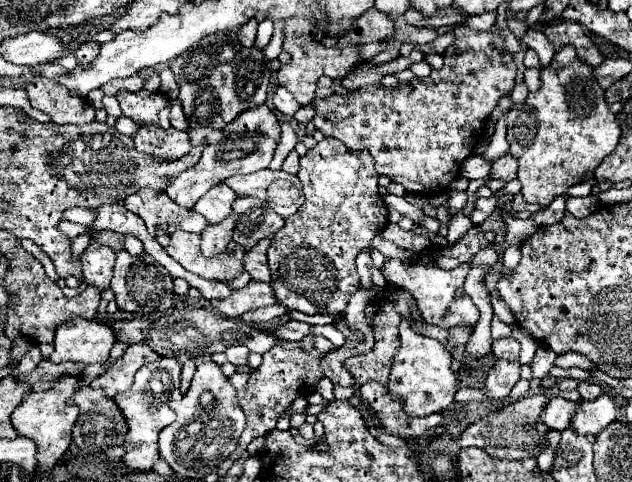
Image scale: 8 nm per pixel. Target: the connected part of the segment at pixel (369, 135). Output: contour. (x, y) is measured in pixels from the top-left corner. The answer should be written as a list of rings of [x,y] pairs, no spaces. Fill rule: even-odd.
[[[492,25],[486,31],[456,27],[454,43],[442,53],[442,69],[432,69],[428,77],[398,81],[394,87],[374,83],[348,91],[348,95],[332,93],[330,97],[314,105],[316,115],[312,117],[312,123],[322,135],[344,141],[348,149],[368,149],[374,159],[376,173],[386,175],[390,181],[404,185],[408,193],[430,197],[446,193],[450,183],[460,175],[462,161],[470,157],[476,145],[480,143],[484,121],[488,121],[498,99],[514,87],[516,65],[512,61],[512,55],[504,51],[502,41],[504,39],[498,25]]]

